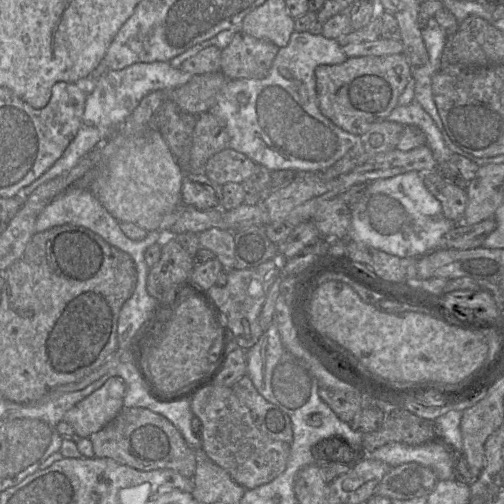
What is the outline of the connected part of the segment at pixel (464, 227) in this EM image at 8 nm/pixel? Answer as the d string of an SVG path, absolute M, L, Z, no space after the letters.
M494 218L476 224L465 224L458 221L455 227L441 238L440 248L464 250L481 247L484 240L495 228L496 221Z

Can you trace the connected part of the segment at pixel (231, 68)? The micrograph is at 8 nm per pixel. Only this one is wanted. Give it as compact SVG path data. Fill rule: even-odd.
M238 32L230 44L221 50L220 72L228 80L264 78L268 74L278 51L279 47L267 40Z

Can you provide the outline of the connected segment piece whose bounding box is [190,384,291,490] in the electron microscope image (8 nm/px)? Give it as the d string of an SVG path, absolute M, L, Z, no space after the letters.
M211 385L200 390L190 401L191 411L202 424L201 449L215 464L226 470L246 490L271 482L287 467L291 445L262 432L249 409L231 387Z

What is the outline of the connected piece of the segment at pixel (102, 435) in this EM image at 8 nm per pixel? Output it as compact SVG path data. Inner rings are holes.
M122 408L111 422L88 438L94 457L111 458L141 471L168 469L188 478L194 476L197 465L195 450L167 418L147 408Z

